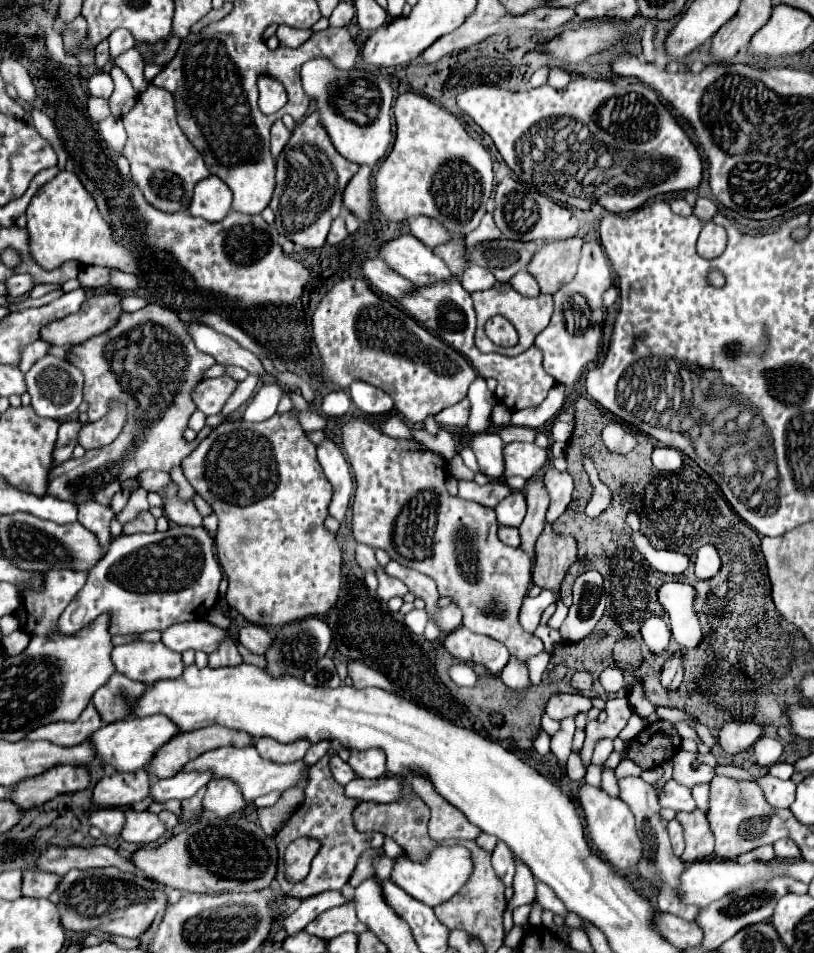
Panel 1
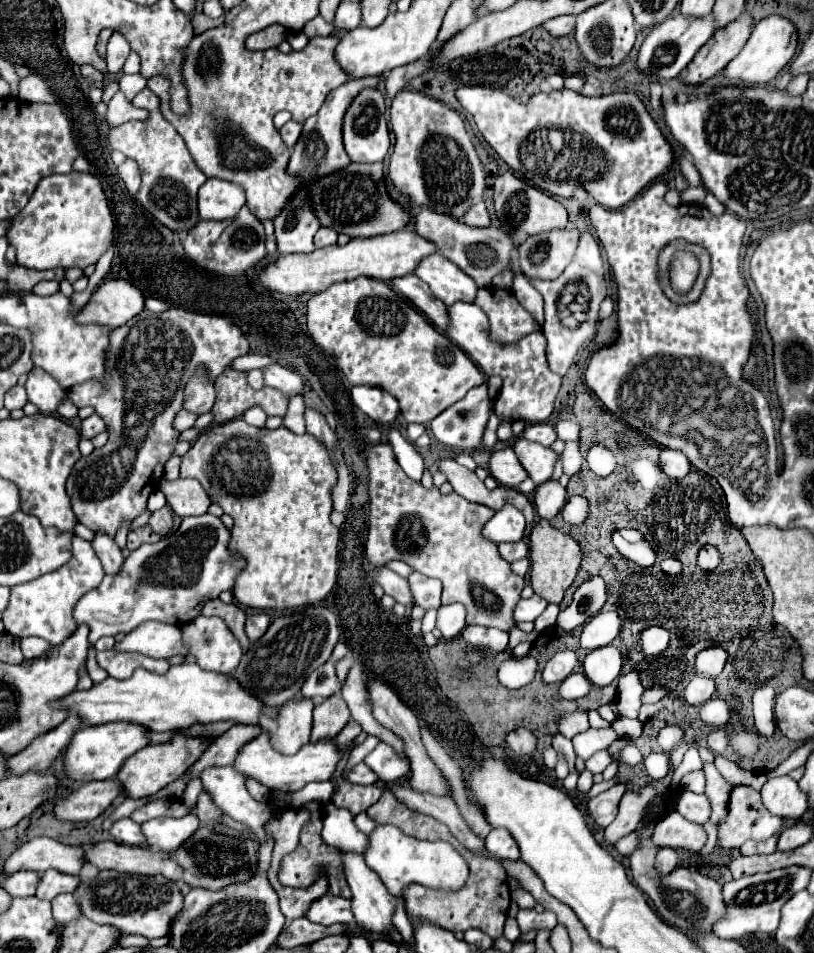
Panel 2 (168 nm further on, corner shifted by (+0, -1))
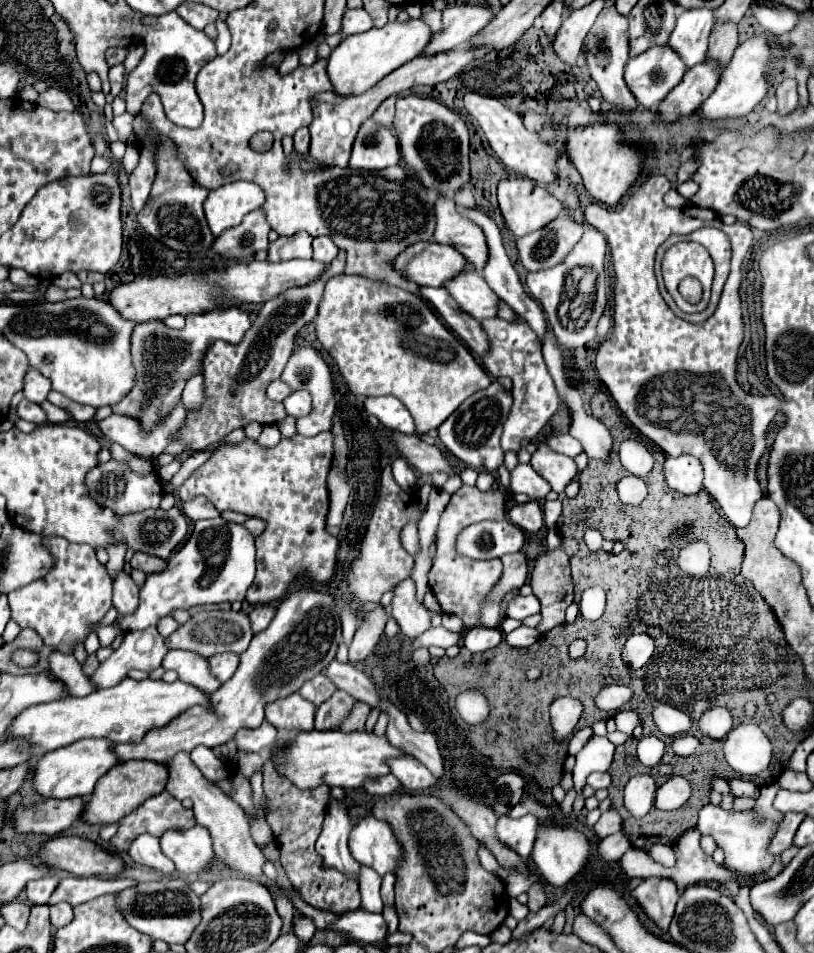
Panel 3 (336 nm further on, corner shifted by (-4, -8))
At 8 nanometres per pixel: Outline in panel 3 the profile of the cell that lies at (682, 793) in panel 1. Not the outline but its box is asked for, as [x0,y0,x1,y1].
[697,784,781,876]

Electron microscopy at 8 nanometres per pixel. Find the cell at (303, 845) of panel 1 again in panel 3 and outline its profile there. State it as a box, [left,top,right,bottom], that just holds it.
[263,760,361,914]

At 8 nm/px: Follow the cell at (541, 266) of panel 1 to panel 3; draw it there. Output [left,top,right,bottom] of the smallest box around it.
[517,218,583,272]

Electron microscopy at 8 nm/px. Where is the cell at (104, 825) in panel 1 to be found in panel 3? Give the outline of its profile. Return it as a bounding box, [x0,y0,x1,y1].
[127,834,175,874]

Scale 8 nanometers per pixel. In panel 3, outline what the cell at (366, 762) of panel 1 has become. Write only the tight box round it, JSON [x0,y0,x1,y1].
[387,756,437,792]

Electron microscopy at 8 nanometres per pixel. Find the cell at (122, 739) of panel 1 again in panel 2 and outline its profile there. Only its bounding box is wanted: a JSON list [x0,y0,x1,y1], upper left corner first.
[63,723,149,781]

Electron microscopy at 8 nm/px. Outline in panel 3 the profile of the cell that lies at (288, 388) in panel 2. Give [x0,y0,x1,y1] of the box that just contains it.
[283,390,311,418]

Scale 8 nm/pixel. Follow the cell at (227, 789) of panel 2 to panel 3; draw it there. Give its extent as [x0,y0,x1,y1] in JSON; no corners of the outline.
[191,748,231,784]

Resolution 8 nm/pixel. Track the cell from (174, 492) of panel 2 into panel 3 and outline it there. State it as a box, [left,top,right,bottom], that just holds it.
[181,496,219,522]

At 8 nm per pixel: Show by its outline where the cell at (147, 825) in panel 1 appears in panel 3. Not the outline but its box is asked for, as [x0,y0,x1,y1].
[161,826,213,874]

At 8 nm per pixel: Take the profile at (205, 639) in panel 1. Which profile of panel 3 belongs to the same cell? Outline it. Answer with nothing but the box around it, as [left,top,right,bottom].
[91,628,169,688]

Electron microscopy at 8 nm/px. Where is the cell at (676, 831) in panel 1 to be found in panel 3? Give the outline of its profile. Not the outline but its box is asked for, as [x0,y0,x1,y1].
[633,876,679,930]

